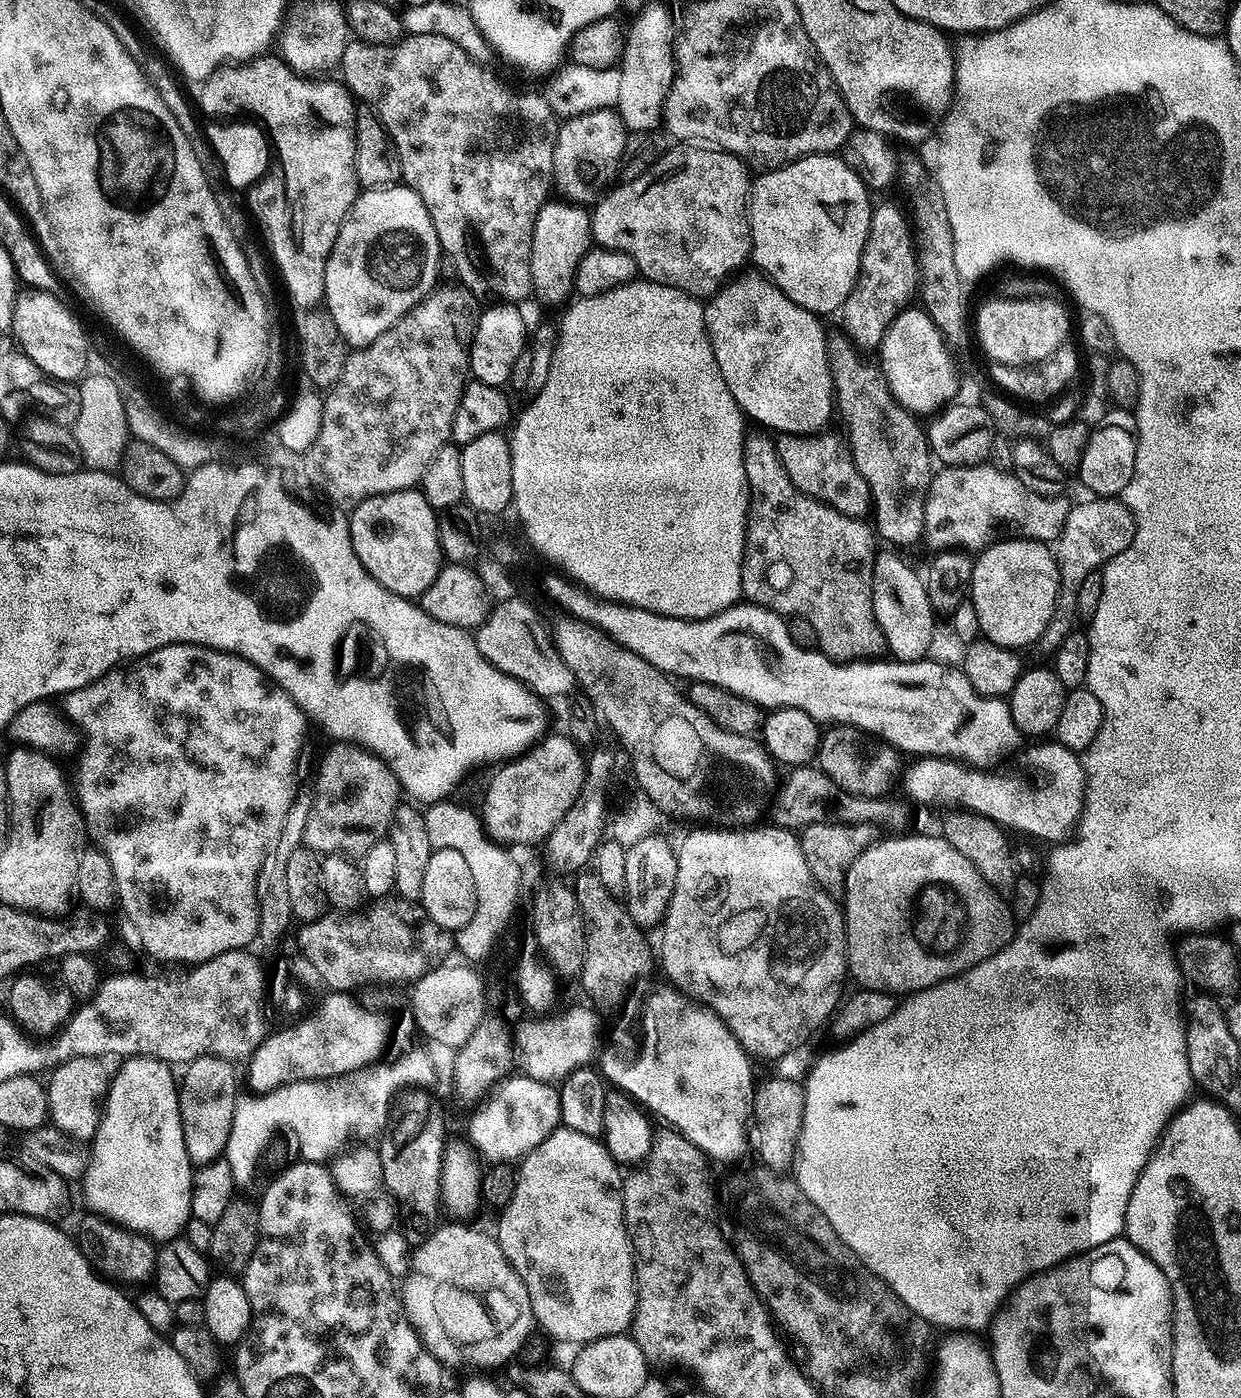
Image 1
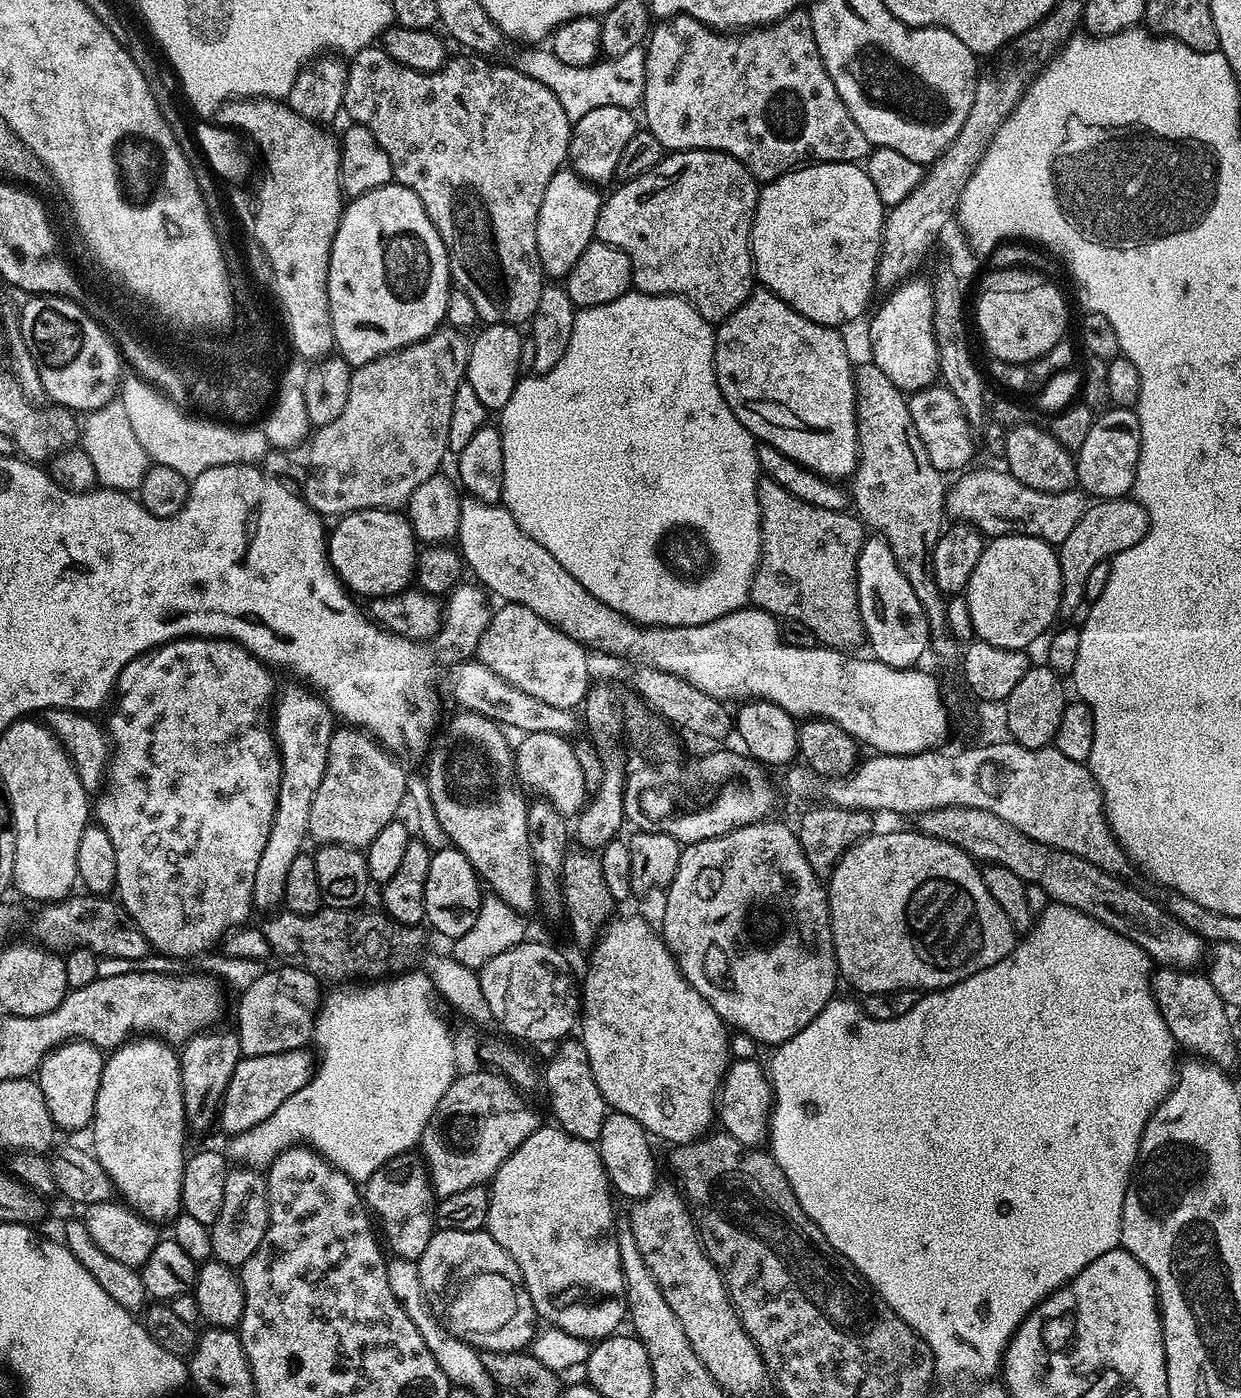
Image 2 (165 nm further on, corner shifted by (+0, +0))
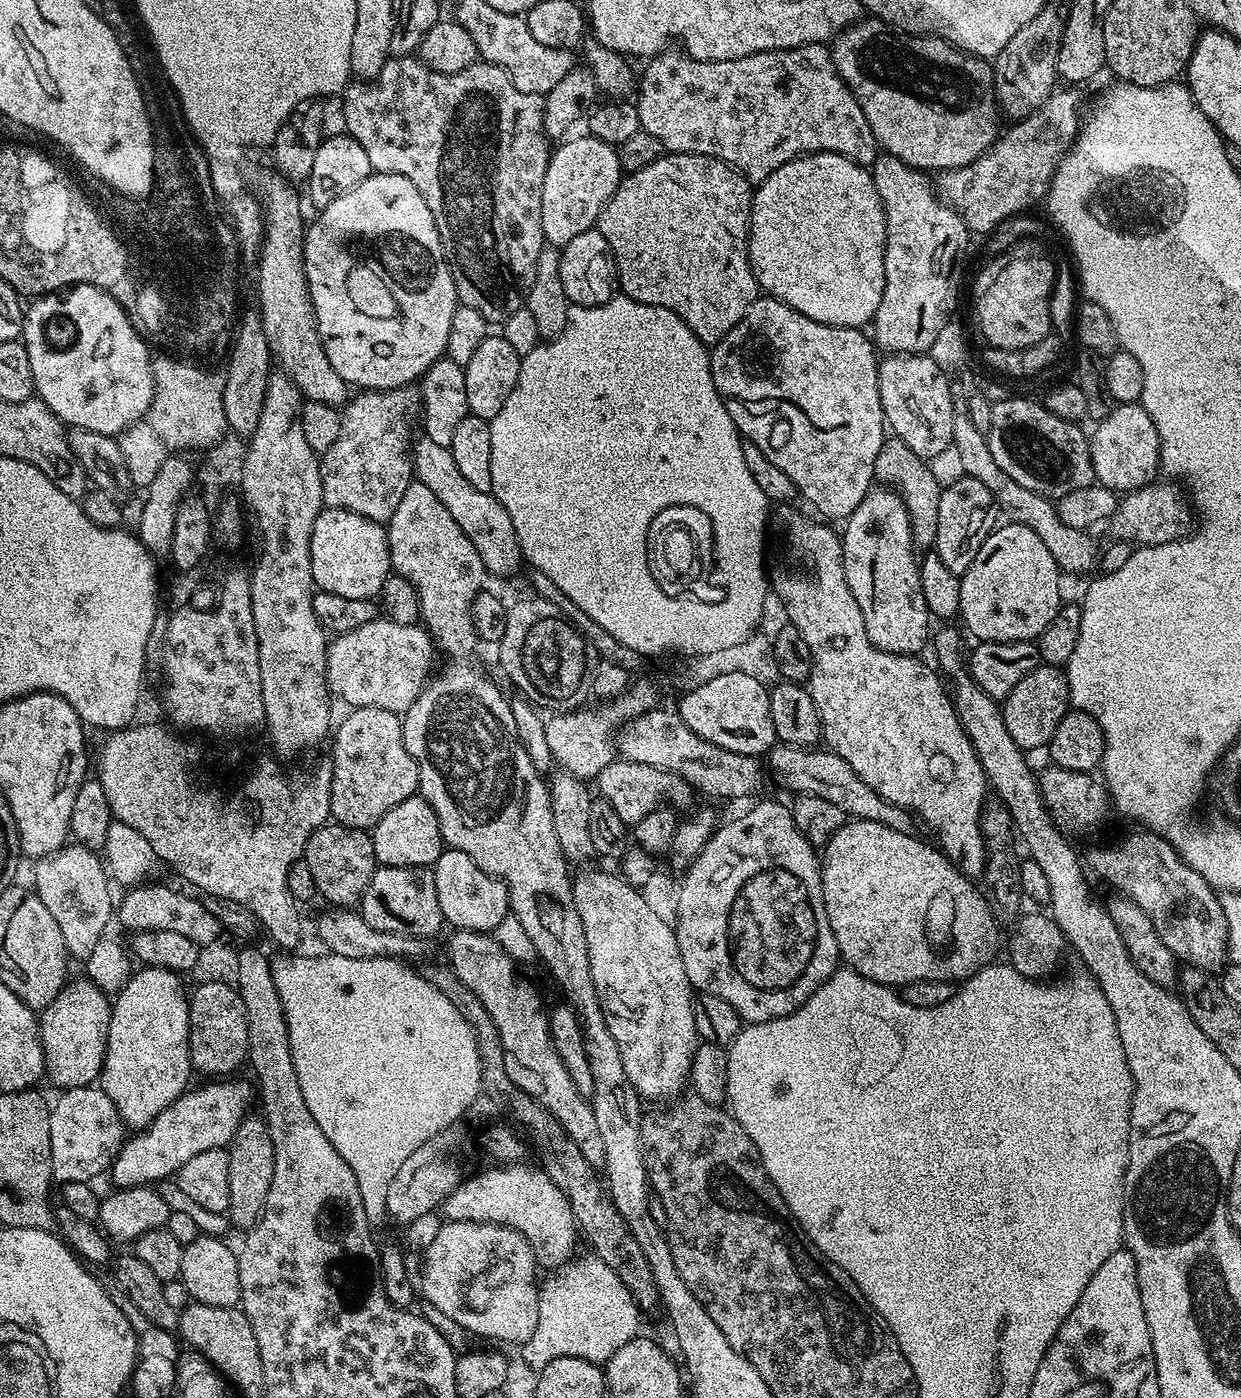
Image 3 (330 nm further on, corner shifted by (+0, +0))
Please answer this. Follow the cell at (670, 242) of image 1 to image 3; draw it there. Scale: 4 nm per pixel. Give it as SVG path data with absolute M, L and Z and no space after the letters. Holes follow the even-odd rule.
M665 154L658 162L646 166L646 170L627 173L606 202L595 226L616 259L619 291L640 304L662 306L678 314L704 345L716 345L742 322L758 295L752 259L748 256L753 191L753 185L735 168L713 156Z

